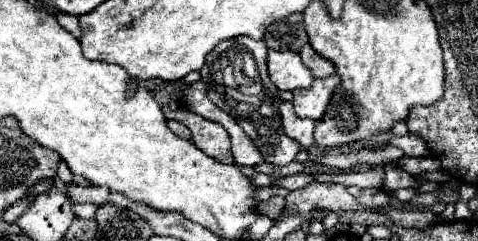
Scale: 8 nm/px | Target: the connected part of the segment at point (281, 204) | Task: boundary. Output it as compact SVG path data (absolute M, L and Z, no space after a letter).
M273 196L270 199L258 202L256 210L259 214L264 214L272 220L276 220L285 208L285 198Z

